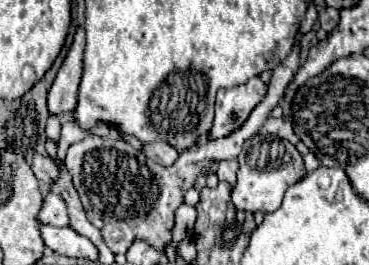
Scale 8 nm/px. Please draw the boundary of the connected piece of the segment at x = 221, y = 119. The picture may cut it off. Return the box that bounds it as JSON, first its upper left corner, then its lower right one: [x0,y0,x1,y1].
[209,76,265,140]

